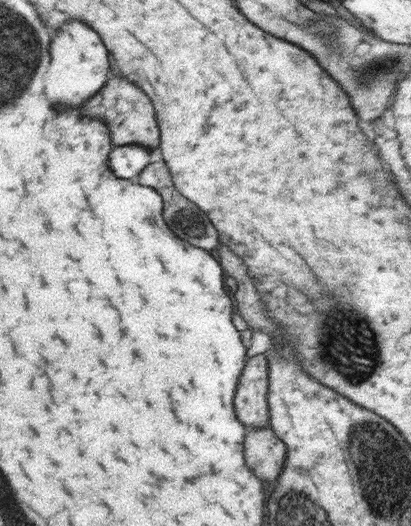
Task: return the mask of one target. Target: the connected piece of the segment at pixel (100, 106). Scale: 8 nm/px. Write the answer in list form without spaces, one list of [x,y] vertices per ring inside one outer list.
[[[111,76],[106,80],[105,86],[87,99],[80,109],[85,118],[101,120],[109,128],[113,146],[138,144],[146,146],[151,152],[159,146],[160,130],[155,122],[153,104],[143,90],[139,90],[125,78]]]

